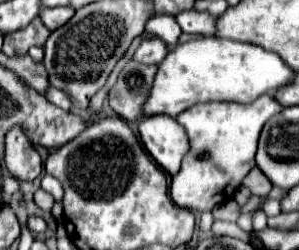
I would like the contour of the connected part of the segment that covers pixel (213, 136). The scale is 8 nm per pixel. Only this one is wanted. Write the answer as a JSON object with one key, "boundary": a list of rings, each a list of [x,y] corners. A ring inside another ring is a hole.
{"boundary":[[[269,94],[259,96],[251,104],[235,102],[207,102],[195,104],[177,116],[177,122],[185,128],[189,136],[191,150],[183,158],[181,170],[173,176],[171,198],[177,206],[195,212],[213,210],[235,196],[241,180],[255,166],[255,150],[263,124],[283,106]]]}

